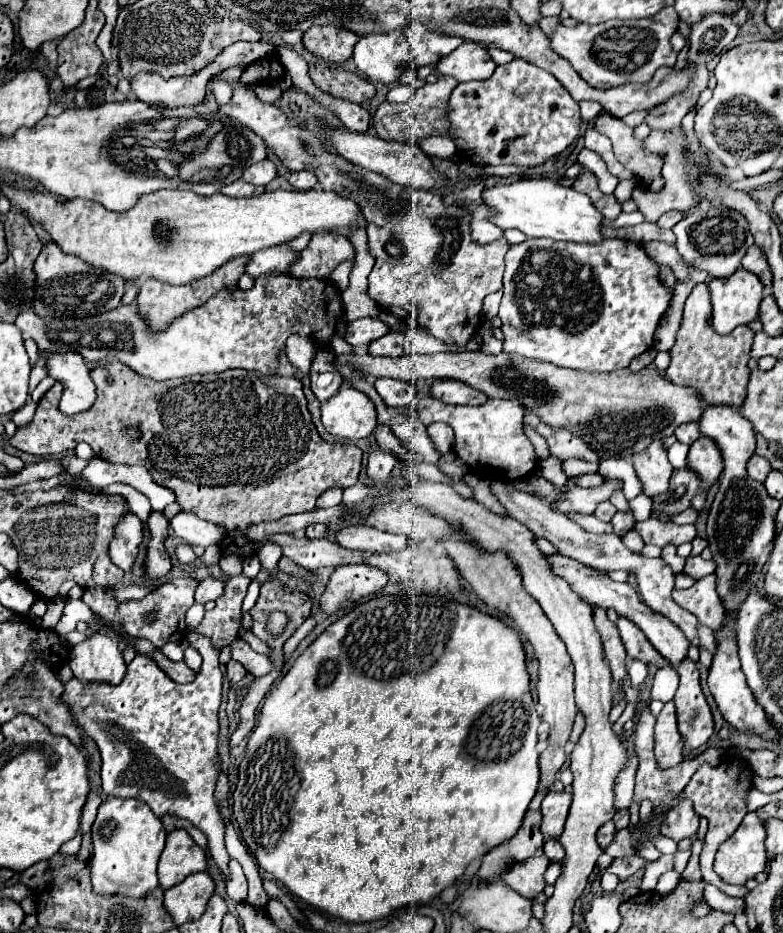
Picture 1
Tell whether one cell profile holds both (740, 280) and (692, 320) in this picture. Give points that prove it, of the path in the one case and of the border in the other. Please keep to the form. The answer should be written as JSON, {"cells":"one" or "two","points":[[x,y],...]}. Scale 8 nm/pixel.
{"cells":"two","points":[[707,281],[711,294],[711,305],[713,306],[711,325],[714,327],[714,330],[718,334],[728,335],[738,326],[748,325]]}

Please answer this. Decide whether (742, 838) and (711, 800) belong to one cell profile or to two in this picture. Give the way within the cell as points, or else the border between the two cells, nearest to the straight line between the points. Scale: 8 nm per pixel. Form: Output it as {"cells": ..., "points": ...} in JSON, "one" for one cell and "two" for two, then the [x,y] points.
{"cells":"two","points":[[745,885],[739,887],[726,884],[714,872],[713,863],[715,862],[718,848],[734,834],[749,811]]}

